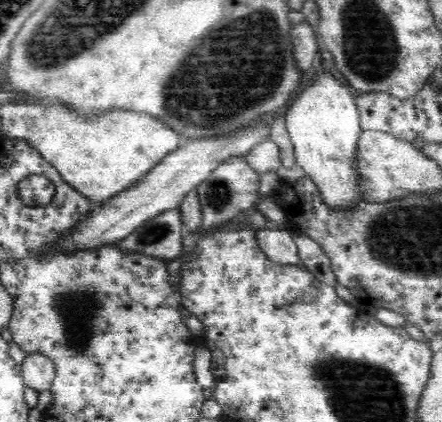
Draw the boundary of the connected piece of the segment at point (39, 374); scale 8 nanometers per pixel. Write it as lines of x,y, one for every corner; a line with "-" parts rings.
27,351
19,365
19,372
24,378
24,383
41,395
44,389
51,387
55,373
54,361
40,351

